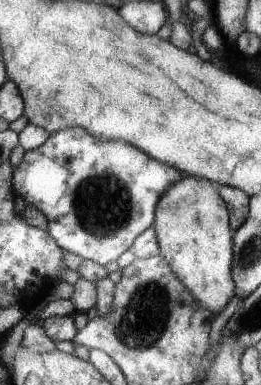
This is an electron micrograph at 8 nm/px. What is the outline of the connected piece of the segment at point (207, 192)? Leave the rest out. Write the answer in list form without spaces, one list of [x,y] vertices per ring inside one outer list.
[[[186,175],[176,181],[163,194],[156,205],[155,220],[151,226],[155,230],[161,255],[167,259],[171,269],[206,309],[218,314],[234,298],[234,281],[231,275],[233,263],[233,230],[229,223],[229,210],[220,196],[218,185],[208,179]]]

